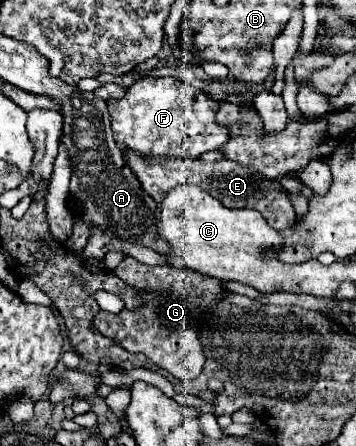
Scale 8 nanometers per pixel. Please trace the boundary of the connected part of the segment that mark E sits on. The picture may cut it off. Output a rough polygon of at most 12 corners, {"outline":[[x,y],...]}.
{"outline":[[126,160],[162,202],[196,184],[226,208],[254,208],[288,232],[296,212],[278,180],[234,160]]}

